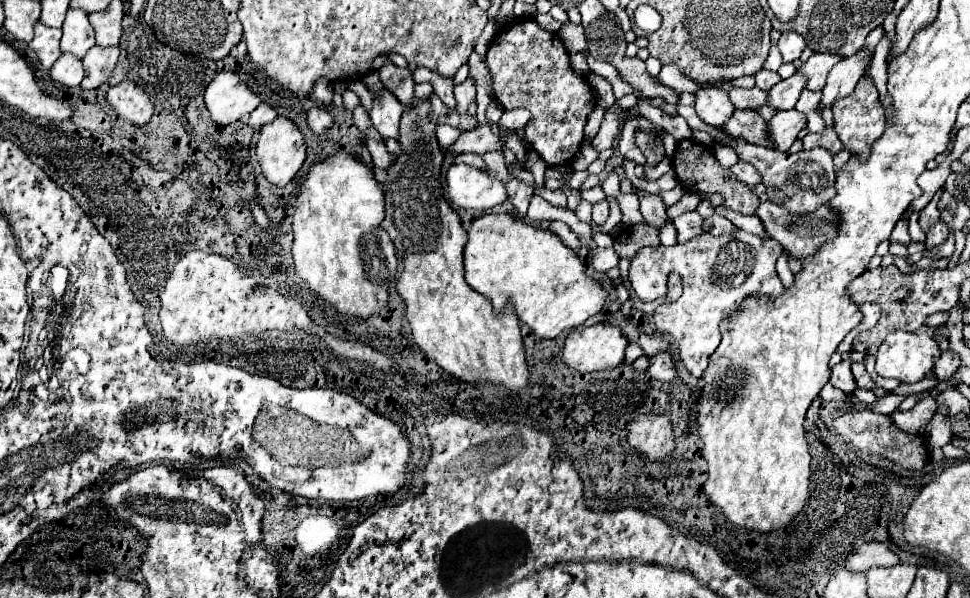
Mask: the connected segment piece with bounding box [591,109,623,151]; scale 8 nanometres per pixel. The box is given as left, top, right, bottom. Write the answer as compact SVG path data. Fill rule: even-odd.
M619 109L619 115L615 111L609 111L605 113L605 119L601 123L601 129L597 133L597 137L591 141L591 145L597 149L597 151L603 151L603 149L611 149L615 139L619 139L619 119L623 119L623 109Z

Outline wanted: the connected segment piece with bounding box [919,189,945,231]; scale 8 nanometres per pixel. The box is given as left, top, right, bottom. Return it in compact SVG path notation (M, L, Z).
M939 189L939 191L935 193L935 197L929 201L929 205L927 205L925 209L921 209L921 213L919 213L919 225L921 225L923 231L931 229L935 223L941 221L941 215L937 213L937 201L941 199L941 193L943 193L943 191L945 191L945 189Z

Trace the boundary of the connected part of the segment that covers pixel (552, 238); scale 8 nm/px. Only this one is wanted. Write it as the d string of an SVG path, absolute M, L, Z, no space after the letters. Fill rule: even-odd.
M511 215L473 219L463 255L469 287L492 301L495 313L511 305L519 321L541 339L555 339L561 331L583 325L603 309L607 295L597 281L585 275L577 253L565 247L555 233L525 225Z

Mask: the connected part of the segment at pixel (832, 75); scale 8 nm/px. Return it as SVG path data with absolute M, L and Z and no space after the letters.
M861 47L861 51L853 57L847 57L847 59L841 59L827 75L827 83L825 87L821 89L821 101L817 105L817 115L821 115L823 107L831 107L835 105L835 101L839 101L841 97L853 93L857 81L861 79L863 75L863 69L865 69L865 63L867 59L871 59L873 55Z

